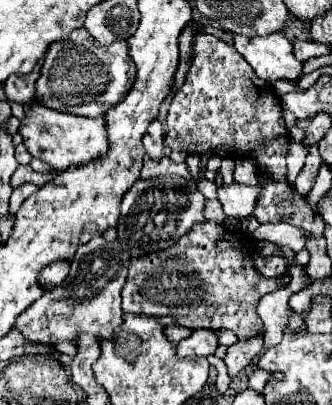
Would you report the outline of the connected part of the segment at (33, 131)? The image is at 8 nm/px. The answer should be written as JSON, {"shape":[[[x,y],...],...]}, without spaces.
{"shape":[[[33,104],[25,112],[25,118],[21,120],[19,134],[23,136],[23,144],[25,144],[27,152],[33,158],[39,158],[39,160],[51,164],[57,172],[67,170],[71,164],[87,164],[93,158],[107,154],[103,116],[97,116],[97,118],[73,116],[73,114],[63,114],[63,112],[51,110],[43,104]]]}

